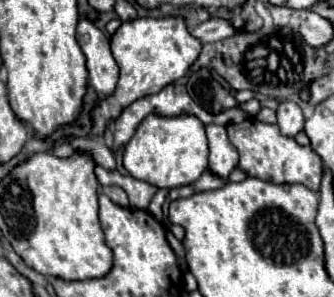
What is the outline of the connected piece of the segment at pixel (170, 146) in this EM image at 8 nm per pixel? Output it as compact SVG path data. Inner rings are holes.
M147 115L137 127L131 141L123 151L125 169L141 181L147 181L159 189L181 187L197 181L207 171L207 135L205 125L195 115Z

